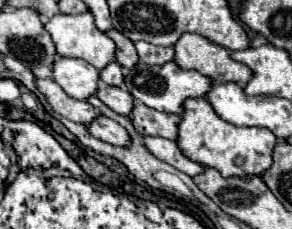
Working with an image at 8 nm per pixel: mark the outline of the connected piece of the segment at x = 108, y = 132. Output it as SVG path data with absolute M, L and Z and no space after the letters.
M97 117L91 125L89 125L89 133L101 141L107 141L111 145L117 147L127 147L127 143L131 143L129 133L125 131L125 127L121 127L119 123L115 123L113 119L107 117Z

